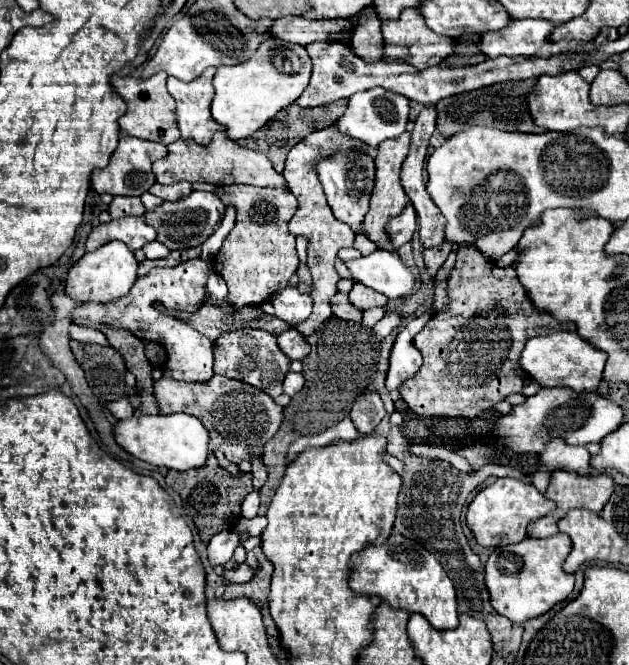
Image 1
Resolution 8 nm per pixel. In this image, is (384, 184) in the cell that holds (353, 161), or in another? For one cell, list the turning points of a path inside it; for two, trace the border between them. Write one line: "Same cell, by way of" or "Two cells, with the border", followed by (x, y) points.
Two cells, with the border (362, 233), (362, 225), (365, 216), (369, 211), (370, 197), (374, 190), (376, 168), (373, 155)

